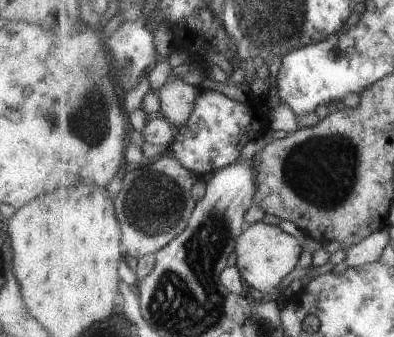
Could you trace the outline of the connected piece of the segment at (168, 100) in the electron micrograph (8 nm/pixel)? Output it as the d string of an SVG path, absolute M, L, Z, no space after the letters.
M185 78L170 80L160 92L162 112L180 130L193 116L203 89L189 84Z

